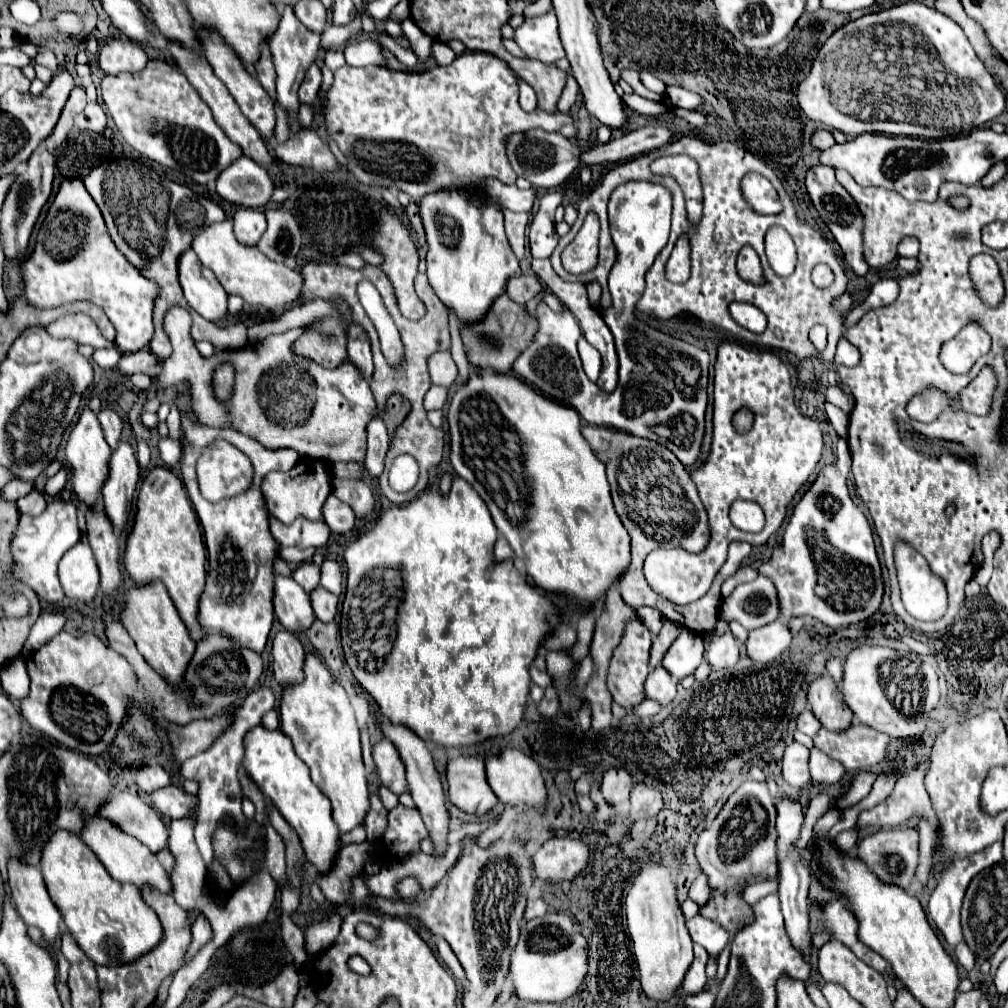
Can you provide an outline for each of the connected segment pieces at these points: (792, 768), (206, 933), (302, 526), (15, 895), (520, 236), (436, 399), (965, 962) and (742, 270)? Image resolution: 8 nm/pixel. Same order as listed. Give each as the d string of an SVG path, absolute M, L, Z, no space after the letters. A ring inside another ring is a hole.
M792 743L786 747L784 751L784 759L782 759L782 777L786 783L790 783L792 787L804 787L810 781L810 773L808 773L808 749L802 747L800 743Z
M200 913L200 915L196 917L196 921L194 921L194 925L192 925L192 945L190 945L186 963L194 957L194 953L196 953L202 945L206 945L206 943L210 941L210 937L212 937L212 927L210 927L208 919L204 917L204 913Z
M270 517L270 531L282 547L324 547L330 537L328 525L320 521L310 521L306 517L298 517L292 525L284 525L276 517Z
M12 861L12 865L8 867L8 883L12 889L12 899L14 899L16 911L22 917L22 921L26 925L36 925L42 931L44 943L48 947L52 947L60 933L60 917L62 915L60 915L58 907L52 903L52 899L48 897L40 869L28 869L28 865L16 865L16 861Z
M504 211L506 219L506 237L510 241L510 247L518 259L524 257L524 235L526 235L526 225L528 225L528 213L512 213Z
M432 385L424 397L424 407L428 411L430 409L442 409L446 405L446 401L448 401L448 389L440 387L440 385Z
M960 941L958 943L958 947L956 947L956 959L958 959L958 963L966 969L966 971L972 971L976 965L974 965L974 955L972 955L972 951L968 949L968 945L964 943L964 941Z
M748 247L748 251L744 251L744 249L740 251L736 269L738 269L738 273L740 273L740 279L742 279L742 277L746 277L744 281L754 283L754 285L762 285L762 283L764 283L764 277L762 277L762 279L756 279L758 271L762 269L762 265L760 265L758 255L756 255L756 253L754 253L750 247Z

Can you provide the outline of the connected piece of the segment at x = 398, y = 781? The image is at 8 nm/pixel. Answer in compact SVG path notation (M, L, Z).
M382 739L374 745L372 757L378 769L378 777L382 779L382 785L396 795L408 793L404 763L400 759L400 753L394 749L394 745L388 739Z

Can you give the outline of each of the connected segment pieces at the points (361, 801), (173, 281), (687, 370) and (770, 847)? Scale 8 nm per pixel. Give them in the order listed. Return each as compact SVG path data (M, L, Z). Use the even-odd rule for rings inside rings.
M306 657L304 673L306 681L282 691L280 729L292 739L294 751L308 765L312 781L332 801L334 821L340 831L350 833L354 827L364 825L370 809L368 779L360 749L360 729L346 691L318 657Z
M106 161L106 165L92 169L84 177L84 185L96 201L96 205L100 207L106 231L118 247L118 251L124 253L126 241L126 245L140 253L140 257L144 259L140 273L144 273L146 279L154 281L160 287L160 293L154 301L154 337L150 341L150 353L154 353L160 359L166 359L170 357L173 349L167 335L162 331L162 317L168 311L168 307L186 305L178 281L178 259L186 249L190 249L194 233L200 231L200 225L206 227L216 221L224 221L226 215L222 207L218 207L210 199L198 197L192 189L178 185L170 179L162 179L154 171L144 171L144 165L136 161L134 165L128 165L126 161Z
M630 181L620 185L610 197L608 215L616 261L608 275L612 311L604 311L604 317L606 325L612 329L620 359L620 381L616 391L598 393L598 385L588 381L577 349L582 332L576 318L568 309L554 313L546 303L538 303L536 307L538 331L528 349L514 361L512 373L538 387L546 397L552 397L552 401L576 409L586 423L648 437L668 447L682 465L692 465L700 453L704 433L710 357L704 349L646 327L634 317L634 305L646 285L644 275L668 241L670 213L672 197L662 185Z
M744 781L738 791L726 801L726 805L722 807L720 815L714 819L714 823L710 827L706 827L696 843L696 857L698 863L702 867L702 871L708 875L710 885L714 887L714 897L712 901L700 909L700 913L712 921L716 921L718 925L722 925L728 931L740 929L748 923L748 917L752 917L750 907L742 901L742 893L738 891L740 883L754 883L754 881L764 881L764 879L772 879L776 877L776 805L768 793L766 783L758 783L758 781Z

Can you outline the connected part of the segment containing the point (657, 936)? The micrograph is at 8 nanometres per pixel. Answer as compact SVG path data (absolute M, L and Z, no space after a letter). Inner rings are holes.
M664 865L642 867L642 873L636 877L626 897L626 917L644 995L652 1001L672 999L694 961L694 953L692 953L692 939L684 925L686 919L676 899L672 875Z

